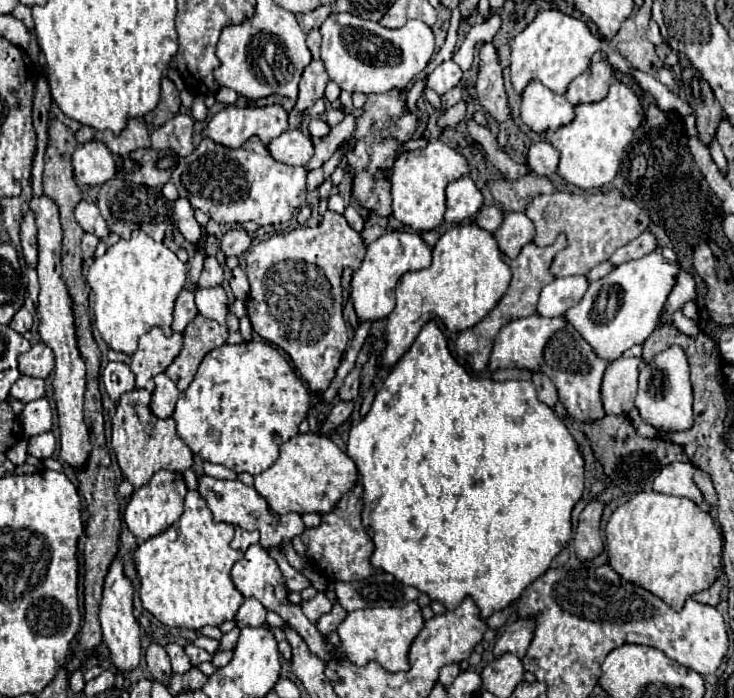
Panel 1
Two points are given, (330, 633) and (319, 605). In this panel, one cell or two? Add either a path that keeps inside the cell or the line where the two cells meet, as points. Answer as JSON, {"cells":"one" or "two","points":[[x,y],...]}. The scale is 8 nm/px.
{"cells":"two","points":[[316,625],[318,623],[318,620],[322,616],[325,616],[326,614],[329,614],[332,611],[333,605]]}

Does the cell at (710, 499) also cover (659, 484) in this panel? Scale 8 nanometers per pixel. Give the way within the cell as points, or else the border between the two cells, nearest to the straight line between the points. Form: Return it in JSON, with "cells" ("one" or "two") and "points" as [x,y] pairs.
{"cells":"two","points":[[697,469],[694,474],[694,482],[700,489],[700,492],[702,492],[704,499],[703,507]]}

